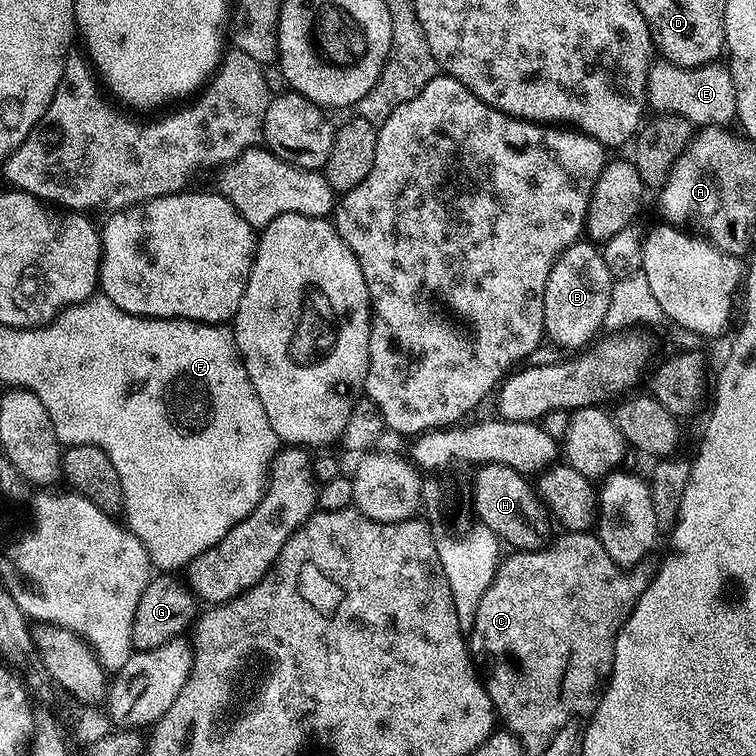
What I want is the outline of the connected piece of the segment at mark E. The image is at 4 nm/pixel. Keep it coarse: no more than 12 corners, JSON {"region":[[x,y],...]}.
{"region":[[653,63],[647,107],[693,126],[737,119],[732,73]]}

